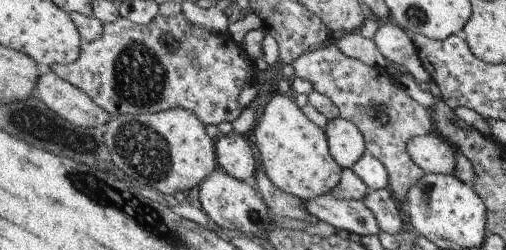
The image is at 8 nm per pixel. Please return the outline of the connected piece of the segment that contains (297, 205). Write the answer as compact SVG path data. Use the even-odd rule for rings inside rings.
M258 164L255 177L258 190L264 197L265 203L269 205L269 208L272 209L274 213L288 216L288 218L306 220L311 223L318 222L318 219L307 211L301 198L285 193L268 178L261 164Z

